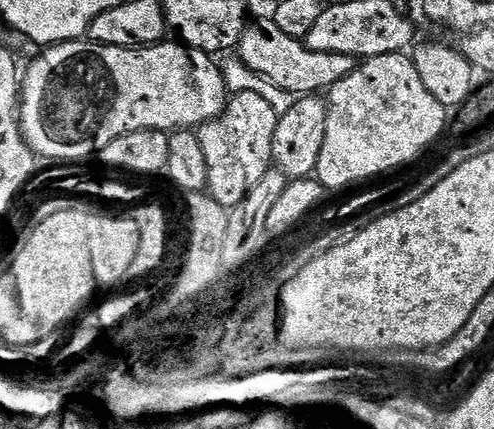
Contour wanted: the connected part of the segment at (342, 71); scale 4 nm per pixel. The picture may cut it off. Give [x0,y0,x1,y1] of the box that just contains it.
[240,20,356,96]

